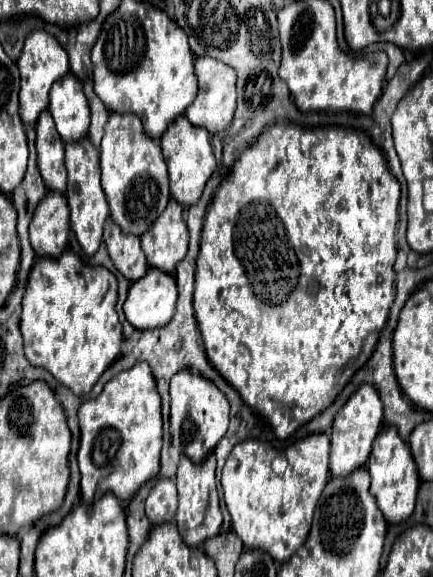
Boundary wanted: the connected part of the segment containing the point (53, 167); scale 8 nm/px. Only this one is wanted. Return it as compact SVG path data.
M44 111L36 123L36 151L38 169L50 191L66 191L66 169L64 169L64 141L54 129L50 111Z

